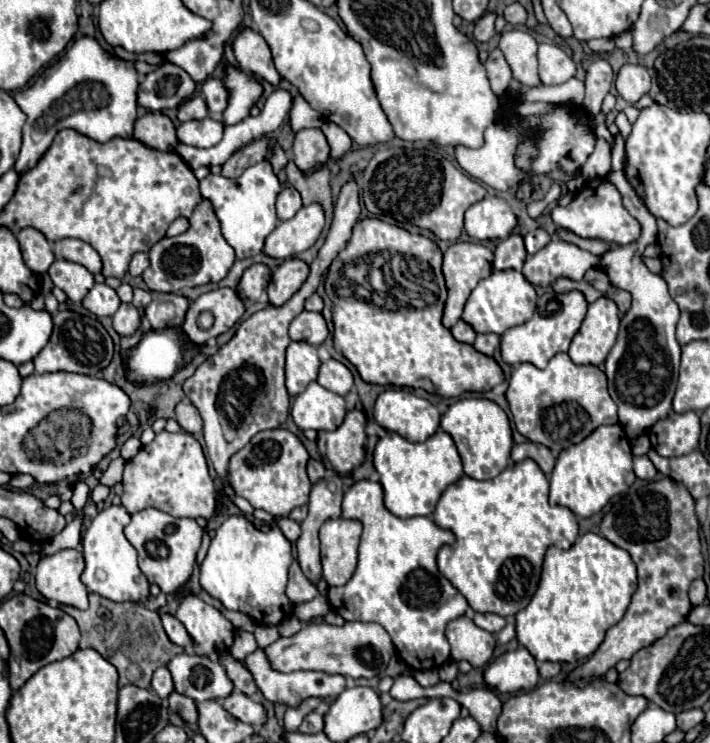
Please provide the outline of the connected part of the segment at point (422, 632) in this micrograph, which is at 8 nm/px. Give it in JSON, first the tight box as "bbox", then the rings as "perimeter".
{"bbox":[328,481,468,669],"perimeter":[[[358,481],[344,493],[342,517],[358,519],[364,525],[364,533],[352,579],[328,591],[332,609],[346,621],[374,621],[382,625],[400,659],[410,669],[438,669],[450,659],[446,625],[468,609],[464,595],[436,567],[438,549],[454,543],[456,537],[452,531],[438,527],[430,517],[400,519],[392,515],[382,503],[382,485],[374,481]]]}

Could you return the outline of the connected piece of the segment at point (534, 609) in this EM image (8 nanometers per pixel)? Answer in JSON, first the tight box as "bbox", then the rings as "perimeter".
{"bbox":[516,533,636,663],"perimeter":[[[596,533],[582,535],[570,549],[562,547],[550,547],[544,557],[544,569],[538,583],[538,589],[528,603],[526,609],[522,609],[516,615],[516,635],[518,641],[532,653],[536,661],[560,661],[560,663],[578,663],[586,657],[590,657],[600,643],[604,641],[604,633],[608,627],[616,625],[628,605],[630,597],[636,591],[636,565],[630,559],[630,555],[606,541],[604,537]]]}

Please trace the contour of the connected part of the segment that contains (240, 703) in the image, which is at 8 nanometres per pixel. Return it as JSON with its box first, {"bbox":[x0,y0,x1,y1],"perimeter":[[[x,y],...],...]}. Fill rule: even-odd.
{"bbox":[220,691,266,727],"perimeter":[[[232,691],[226,699],[220,701],[222,707],[234,715],[236,719],[250,723],[254,727],[262,727],[266,721],[266,711],[260,703],[254,703],[248,695],[244,695],[242,691]]]}

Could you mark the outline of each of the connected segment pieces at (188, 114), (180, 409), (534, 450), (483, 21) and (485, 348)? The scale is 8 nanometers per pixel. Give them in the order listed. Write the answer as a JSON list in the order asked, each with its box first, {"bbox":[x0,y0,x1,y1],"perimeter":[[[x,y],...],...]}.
[{"bbox":[178,95,208,121],"perimeter":[[[198,95],[190,97],[188,101],[184,101],[184,103],[178,107],[178,119],[180,119],[180,121],[204,119],[204,117],[208,117],[208,107],[206,107],[204,99],[198,97]]]},{"bbox":[176,401,202,433],"perimeter":[[[180,401],[176,405],[176,421],[180,427],[188,433],[198,433],[202,431],[202,417],[200,411],[190,403],[190,401]]]},{"bbox":[512,441,554,477],"perimeter":[[[524,441],[524,443],[512,447],[512,461],[522,461],[528,457],[538,463],[538,467],[544,471],[546,477],[550,477],[550,473],[554,469],[554,457],[548,447],[544,447],[540,443],[532,443],[532,441]]]},{"bbox":[474,11,496,41],"perimeter":[[[488,11],[484,17],[480,17],[476,21],[476,27],[474,27],[474,39],[476,41],[488,41],[488,39],[492,39],[494,33],[496,33],[494,21],[496,21],[496,13],[494,11]]]},{"bbox":[474,333,500,355],"perimeter":[[[486,333],[486,335],[476,335],[476,341],[474,341],[474,349],[484,353],[484,355],[494,355],[494,351],[498,349],[500,345],[500,335],[494,335],[494,333]]]}]

